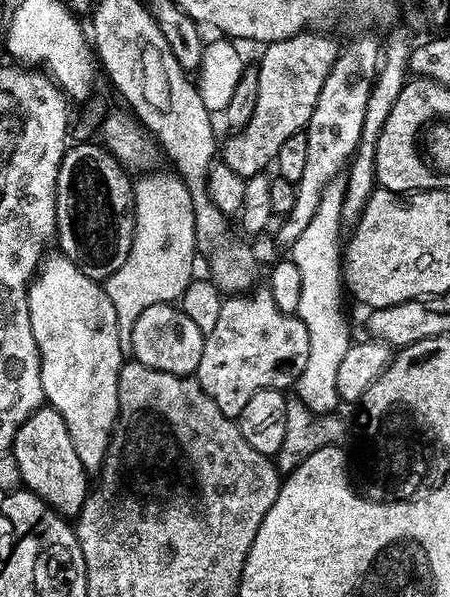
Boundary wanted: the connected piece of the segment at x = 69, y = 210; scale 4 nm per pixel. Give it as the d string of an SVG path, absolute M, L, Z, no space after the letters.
M73 143L66 148L59 175L57 176L57 231L55 241L61 244L60 252L83 275L104 283L123 263L127 263L127 255L131 251L133 242L133 230L135 218L133 216L133 190L134 182L129 182L130 174L125 167L118 164L109 150L100 144L94 143Z

